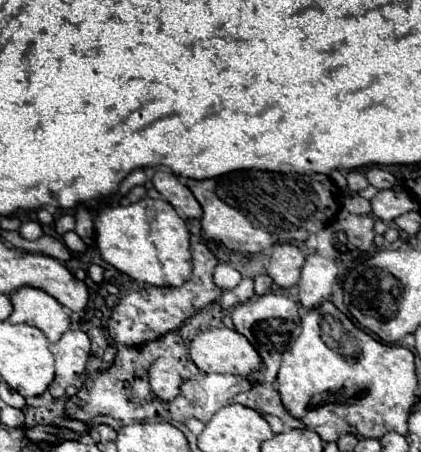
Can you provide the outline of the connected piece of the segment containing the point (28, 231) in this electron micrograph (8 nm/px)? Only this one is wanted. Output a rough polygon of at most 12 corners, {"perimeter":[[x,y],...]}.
{"perimeter":[[29,219],[21,225],[21,235],[37,239],[43,229],[41,223]]}

